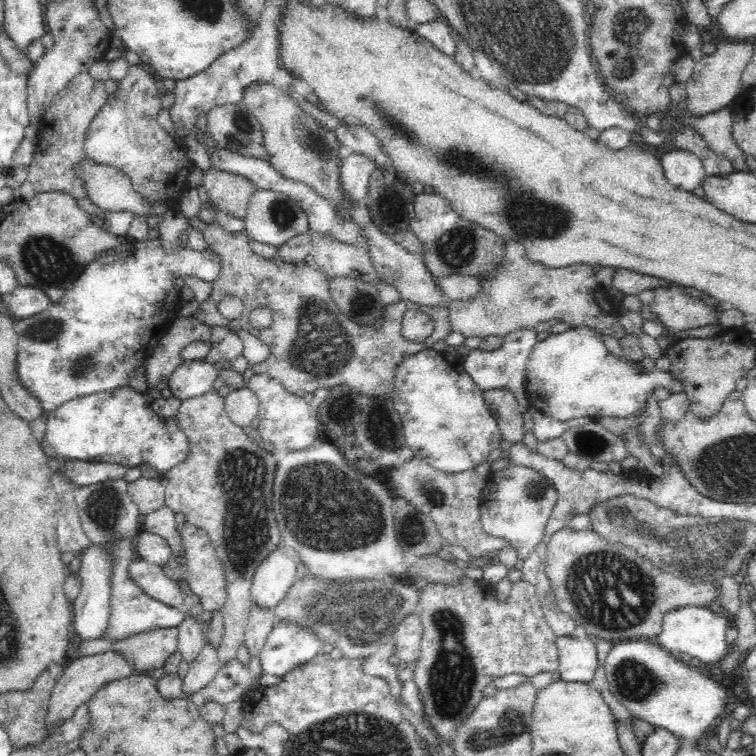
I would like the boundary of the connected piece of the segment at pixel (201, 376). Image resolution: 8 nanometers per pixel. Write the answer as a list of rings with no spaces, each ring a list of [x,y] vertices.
[[[204,359],[182,361],[168,379],[168,387],[178,400],[188,400],[202,396],[202,394],[216,386],[219,379],[217,365],[210,364]]]

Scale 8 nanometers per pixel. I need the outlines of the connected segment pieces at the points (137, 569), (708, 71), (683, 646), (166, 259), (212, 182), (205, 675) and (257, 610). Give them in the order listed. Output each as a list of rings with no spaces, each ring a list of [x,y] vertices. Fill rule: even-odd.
[[[137,557],[130,568],[132,572],[129,574],[129,579],[150,598],[172,608],[183,608],[186,595],[180,591],[177,581],[166,575],[163,567],[148,564],[144,559]]]
[[[727,39],[718,42],[715,52],[704,55],[695,62],[692,76],[684,85],[687,92],[685,99],[687,111],[692,116],[702,116],[721,108],[731,107],[736,101],[735,99],[741,96],[744,91],[741,86],[741,76],[746,70],[746,65],[750,62],[754,51],[752,44]]]
[[[682,606],[682,608],[666,612],[663,616],[662,632],[654,638],[654,642],[669,652],[688,654],[692,658],[698,658],[704,664],[716,664],[730,650],[730,645],[726,643],[725,634],[731,624],[731,618],[722,613],[714,613],[709,608]]]
[[[168,210],[161,214],[158,229],[160,231],[160,240],[146,240],[146,242],[126,242],[126,246],[116,246],[99,254],[98,257],[92,263],[89,263],[84,267],[82,275],[71,285],[70,291],[59,301],[59,303],[52,303],[46,311],[40,312],[38,315],[23,319],[14,320],[13,327],[18,334],[18,340],[16,342],[16,369],[19,382],[28,390],[30,395],[38,397],[40,399],[40,405],[42,405],[43,412],[46,414],[58,406],[62,406],[64,402],[68,400],[74,400],[78,396],[88,396],[90,394],[98,394],[100,392],[114,391],[120,388],[127,388],[130,384],[130,377],[134,374],[136,368],[140,364],[144,364],[152,350],[164,338],[164,334],[168,332],[170,326],[173,324],[173,320],[169,319],[169,315],[174,311],[177,313],[180,310],[179,305],[183,303],[186,298],[186,292],[176,291],[175,279],[184,279],[186,276],[192,276],[195,279],[200,279],[208,283],[214,283],[214,280],[218,279],[221,270],[221,261],[215,253],[210,250],[203,252],[197,252],[188,247],[181,246],[179,244],[178,237],[180,237],[186,228],[188,228],[189,222],[184,213],[180,210]]]
[[[208,169],[203,176],[202,186],[206,189],[209,200],[234,218],[245,218],[250,197],[257,191],[257,186],[248,177],[220,169]]]
[[[206,643],[200,654],[189,664],[187,673],[182,680],[184,686],[184,698],[188,699],[198,689],[206,686],[220,670],[220,657],[218,657],[217,648],[210,643]]]
[[[253,605],[243,640],[243,644],[245,644],[251,656],[258,656],[275,623],[273,609]]]

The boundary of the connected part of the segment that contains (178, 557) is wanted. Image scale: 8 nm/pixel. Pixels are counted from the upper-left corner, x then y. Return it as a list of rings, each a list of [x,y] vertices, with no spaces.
[[[164,505],[158,510],[144,515],[141,517],[142,530],[157,534],[160,538],[166,540],[175,562],[184,564],[184,543],[182,543],[182,535],[178,533],[176,513],[176,511]]]

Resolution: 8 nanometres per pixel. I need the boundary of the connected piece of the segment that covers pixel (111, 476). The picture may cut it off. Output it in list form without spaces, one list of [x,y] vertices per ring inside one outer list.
[[[64,461],[61,473],[77,487],[88,486],[106,480],[123,479],[128,467],[116,463],[90,463],[87,461]]]

